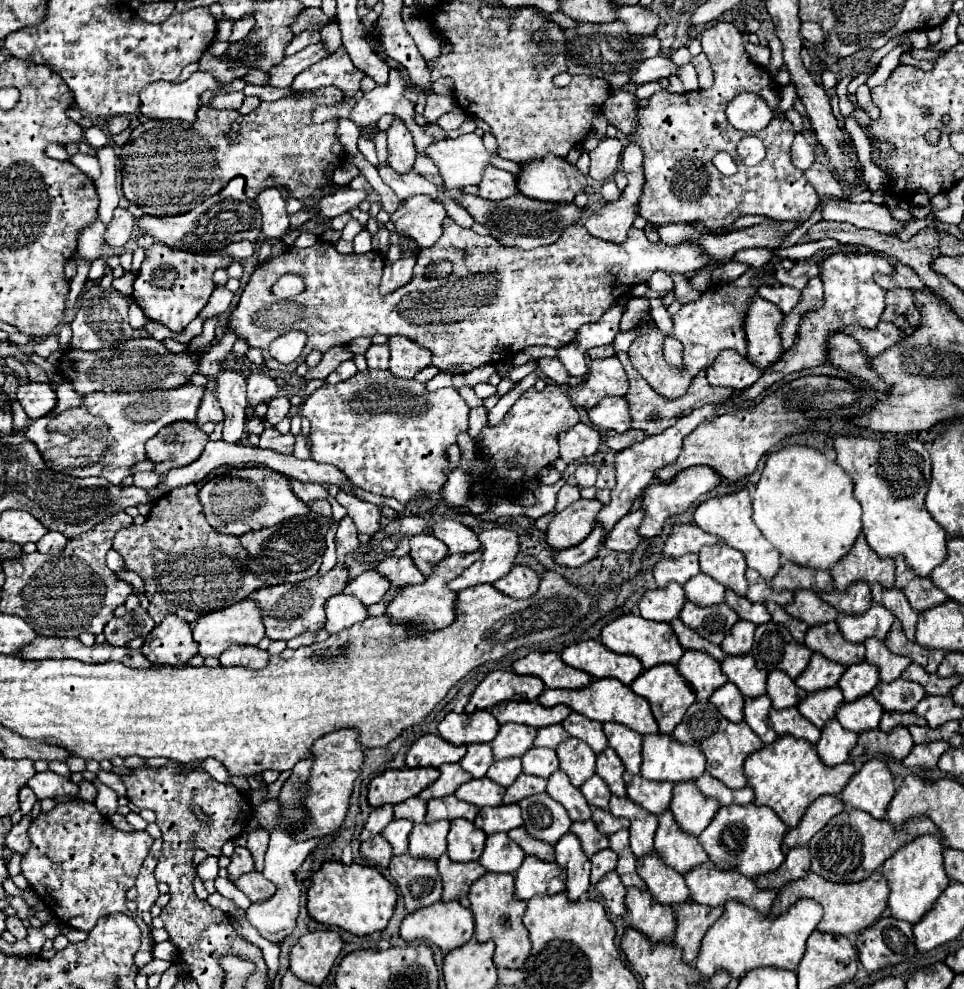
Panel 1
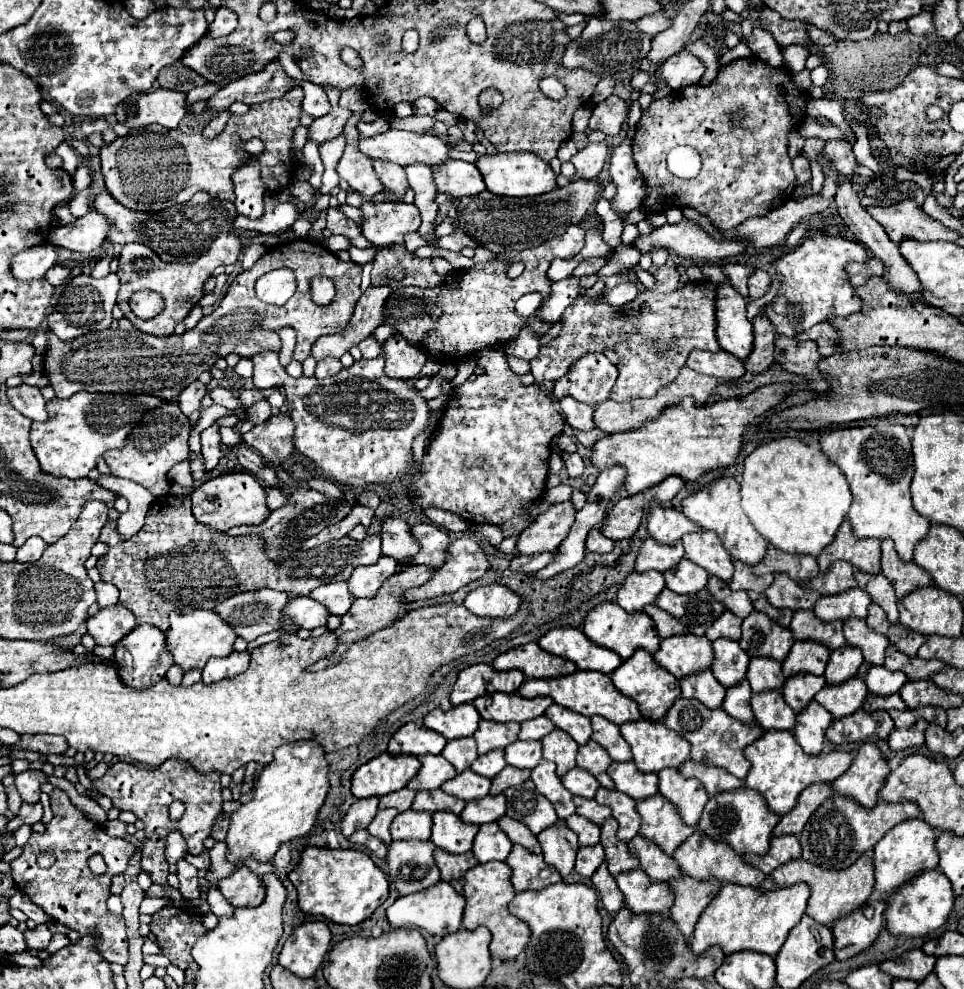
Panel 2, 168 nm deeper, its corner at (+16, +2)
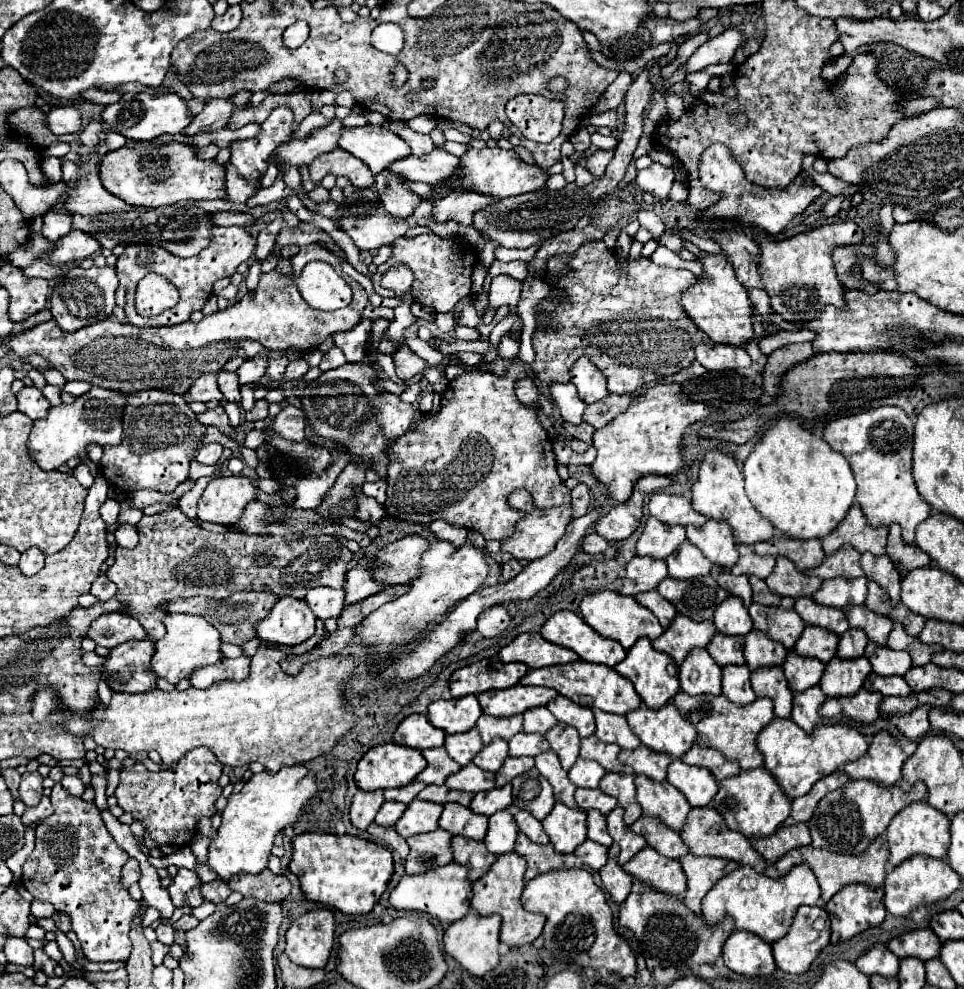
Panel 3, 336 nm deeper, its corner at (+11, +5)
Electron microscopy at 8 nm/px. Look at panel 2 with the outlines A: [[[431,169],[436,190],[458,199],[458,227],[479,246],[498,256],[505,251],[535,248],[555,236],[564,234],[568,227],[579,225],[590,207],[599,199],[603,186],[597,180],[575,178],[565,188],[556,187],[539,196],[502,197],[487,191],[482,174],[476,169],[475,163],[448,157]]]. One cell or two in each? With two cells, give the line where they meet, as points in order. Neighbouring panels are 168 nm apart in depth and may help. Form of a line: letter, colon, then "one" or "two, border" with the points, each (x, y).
A: two, border (486, 190), (484, 189), (473, 195), (462, 196), (458, 199)

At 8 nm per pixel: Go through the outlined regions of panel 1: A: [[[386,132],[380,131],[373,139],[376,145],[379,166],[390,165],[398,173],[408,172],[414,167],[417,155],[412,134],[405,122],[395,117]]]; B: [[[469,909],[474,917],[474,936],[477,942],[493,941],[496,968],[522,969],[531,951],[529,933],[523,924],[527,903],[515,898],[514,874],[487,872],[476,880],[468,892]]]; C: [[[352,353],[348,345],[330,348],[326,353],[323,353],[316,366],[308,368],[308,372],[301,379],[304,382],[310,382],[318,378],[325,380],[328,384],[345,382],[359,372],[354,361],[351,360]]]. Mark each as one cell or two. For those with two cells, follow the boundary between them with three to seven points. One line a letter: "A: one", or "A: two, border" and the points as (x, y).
A: two, border (385, 132), (386, 148), (387, 164)
B: one
C: two, border (350, 359), (344, 360), (325, 380)

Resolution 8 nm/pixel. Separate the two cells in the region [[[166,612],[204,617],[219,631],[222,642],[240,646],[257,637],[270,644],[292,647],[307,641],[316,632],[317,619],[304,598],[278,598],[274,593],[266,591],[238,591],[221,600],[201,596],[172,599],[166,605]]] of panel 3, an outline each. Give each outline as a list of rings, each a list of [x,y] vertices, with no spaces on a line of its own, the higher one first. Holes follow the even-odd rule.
[[[238,591],[221,600],[201,596],[172,599],[166,605],[166,612],[204,617],[213,625],[214,629],[219,631],[222,642],[243,646],[247,641],[256,637],[256,626],[261,619],[265,619],[266,615],[269,615],[269,611],[274,607],[274,603],[277,603],[277,600],[278,597],[274,593],[266,591]]]
[[[280,597],[269,615],[256,626],[258,639],[278,644],[295,646],[313,637],[317,619],[305,599]]]

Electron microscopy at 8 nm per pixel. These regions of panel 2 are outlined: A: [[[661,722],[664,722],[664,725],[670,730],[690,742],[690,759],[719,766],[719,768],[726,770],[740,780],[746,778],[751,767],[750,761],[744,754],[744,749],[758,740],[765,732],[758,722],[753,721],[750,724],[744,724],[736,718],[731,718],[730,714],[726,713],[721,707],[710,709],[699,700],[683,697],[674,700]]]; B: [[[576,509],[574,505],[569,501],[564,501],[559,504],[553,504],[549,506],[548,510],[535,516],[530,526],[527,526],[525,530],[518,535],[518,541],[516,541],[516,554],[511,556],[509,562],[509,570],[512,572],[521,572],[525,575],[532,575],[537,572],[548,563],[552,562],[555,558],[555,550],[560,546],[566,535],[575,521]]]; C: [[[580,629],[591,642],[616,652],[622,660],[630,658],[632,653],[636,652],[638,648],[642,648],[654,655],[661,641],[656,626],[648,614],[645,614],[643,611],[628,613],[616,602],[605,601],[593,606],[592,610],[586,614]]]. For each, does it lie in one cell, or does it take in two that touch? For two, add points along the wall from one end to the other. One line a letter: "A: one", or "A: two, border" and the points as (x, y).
A: one
B: two, border (554, 552), (543, 551), (536, 554), (516, 553)
C: one

